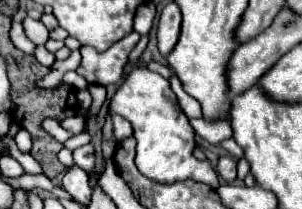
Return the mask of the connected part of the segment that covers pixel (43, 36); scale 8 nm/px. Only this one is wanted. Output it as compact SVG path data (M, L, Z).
M26 17L24 19L24 31L34 45L44 45L48 41L48 29L42 25L42 21L34 21L34 19Z

